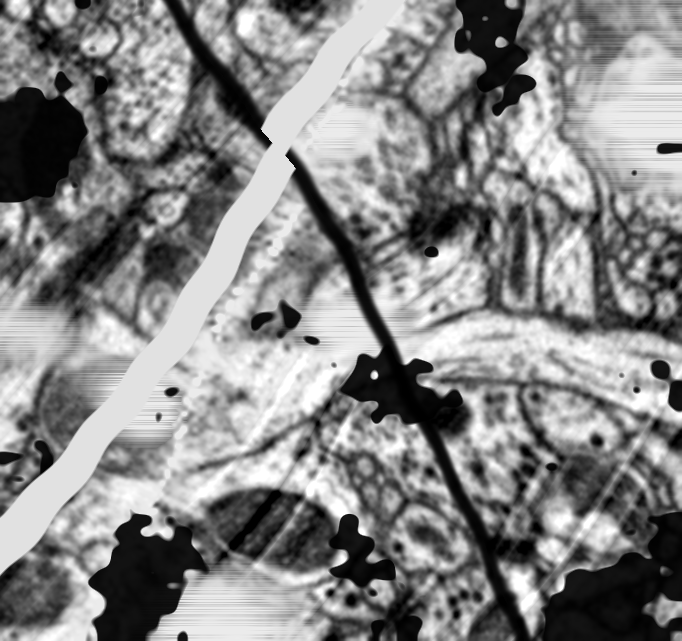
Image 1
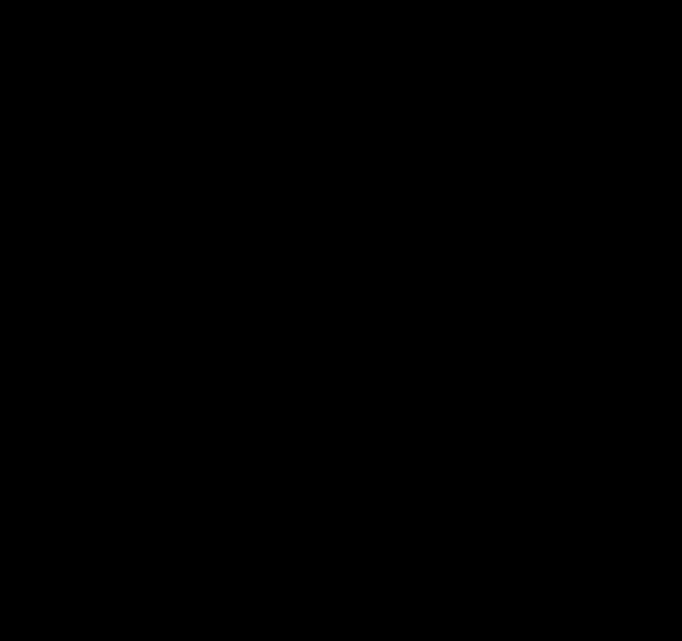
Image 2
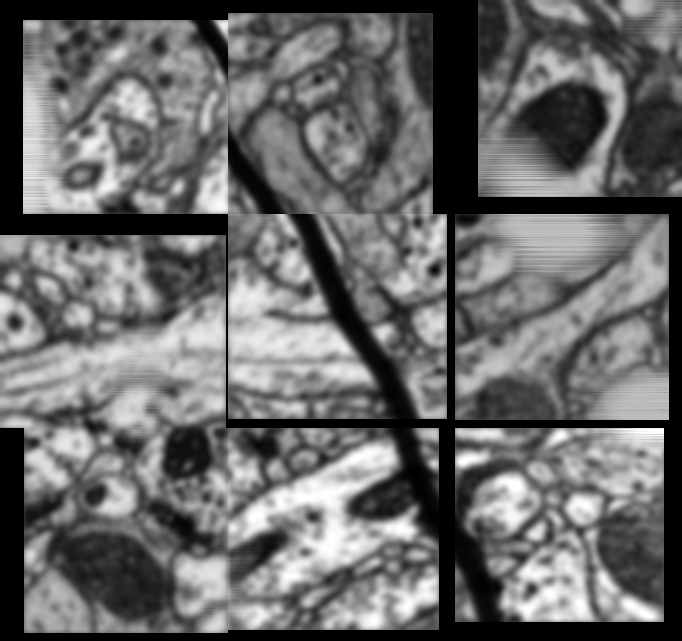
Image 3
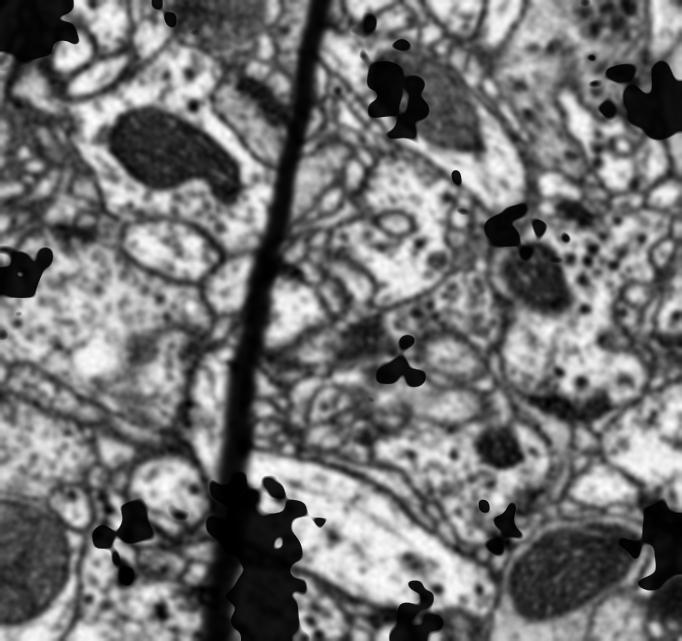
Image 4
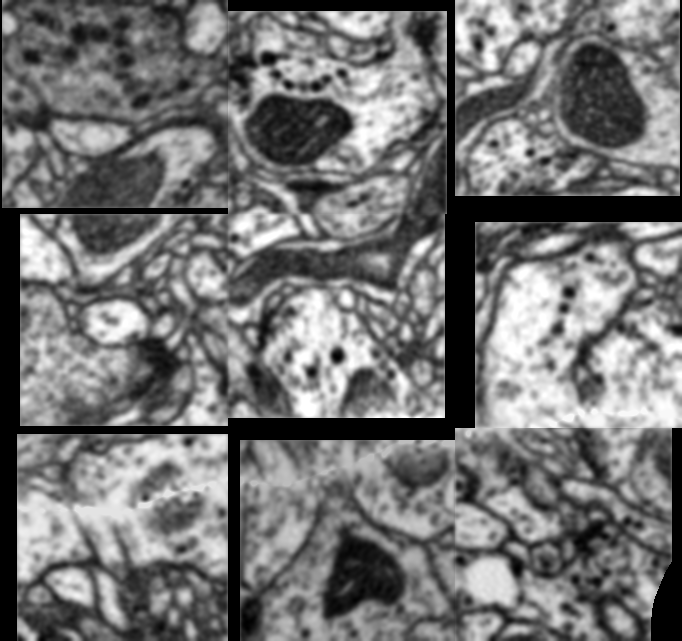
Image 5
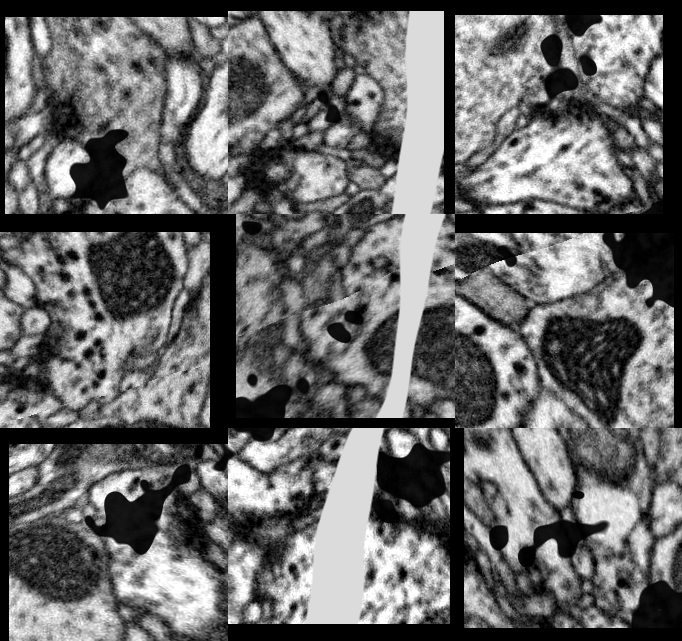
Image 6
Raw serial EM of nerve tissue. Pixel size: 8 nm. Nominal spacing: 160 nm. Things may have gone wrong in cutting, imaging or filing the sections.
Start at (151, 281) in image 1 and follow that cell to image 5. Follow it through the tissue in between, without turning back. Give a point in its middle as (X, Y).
(280, 464)

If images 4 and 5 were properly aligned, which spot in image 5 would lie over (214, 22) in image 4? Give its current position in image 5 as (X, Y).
(25, 441)

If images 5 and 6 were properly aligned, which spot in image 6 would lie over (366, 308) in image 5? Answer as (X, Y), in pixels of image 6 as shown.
(293, 364)

